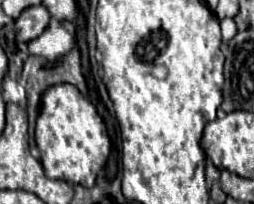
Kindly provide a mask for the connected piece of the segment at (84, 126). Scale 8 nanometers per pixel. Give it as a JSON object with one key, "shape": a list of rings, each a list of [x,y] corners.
{"shape":[[[71,84],[53,86],[47,90],[47,94],[43,94],[41,114],[35,124],[35,140],[41,152],[41,164],[49,178],[81,184],[85,188],[95,186],[97,174],[105,166],[111,152],[111,140],[103,118],[97,114],[95,106]]]}

